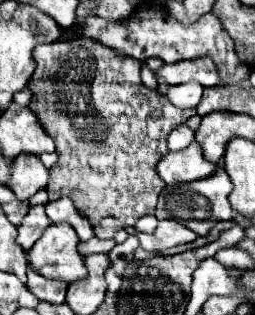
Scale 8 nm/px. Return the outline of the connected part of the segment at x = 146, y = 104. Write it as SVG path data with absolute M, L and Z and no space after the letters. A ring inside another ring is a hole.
M79 38L79 40L69 40L69 42L67 42L67 40L57 40L57 42L51 42L51 44L39 44L39 46L35 46L35 50L33 50L33 60L35 60L35 72L33 72L33 76L31 76L29 84L27 84L27 86L31 88L31 92L33 92L33 98L31 98L29 108L31 108L31 112L37 116L41 128L55 140L55 144L57 144L57 154L61 156L59 162L57 162L57 166L53 166L53 168L49 170L49 184L47 184L49 200L57 200L57 198L63 198L63 196L71 198L71 200L75 202L77 210L79 210L93 226L99 224L99 222L101 222L103 218L107 218L107 216L117 218L117 220L121 218L123 224L135 226L135 222L137 222L141 216L153 214L153 212L155 212L155 206L157 206L159 192L165 188L165 182L163 182L161 178L157 178L157 172L155 172L155 166L157 166L159 158L161 158L163 154L167 154L167 142L165 142L165 138L167 138L167 134L169 134L175 126L183 124L187 118L195 116L197 112L195 112L195 110L181 110L181 108L173 106L165 96L157 96L155 90L145 88L145 86L141 84L141 76L139 76L141 62L137 62L135 58L129 58L129 56L125 56L125 54L117 54L115 50L111 50L111 48L107 48L107 46L99 44L99 42L93 42L93 40ZM77 50L87 50L89 54L87 54L85 58L81 58L81 56L79 56L79 58L73 58L73 56L77 54Z

